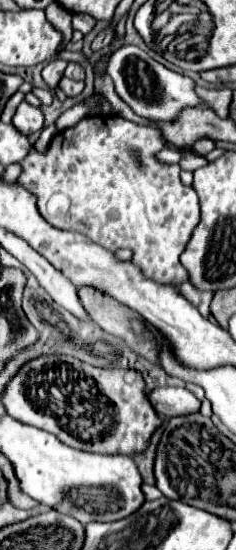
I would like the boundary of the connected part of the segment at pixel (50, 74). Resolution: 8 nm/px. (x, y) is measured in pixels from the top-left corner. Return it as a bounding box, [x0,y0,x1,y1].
[43,59,67,89]

